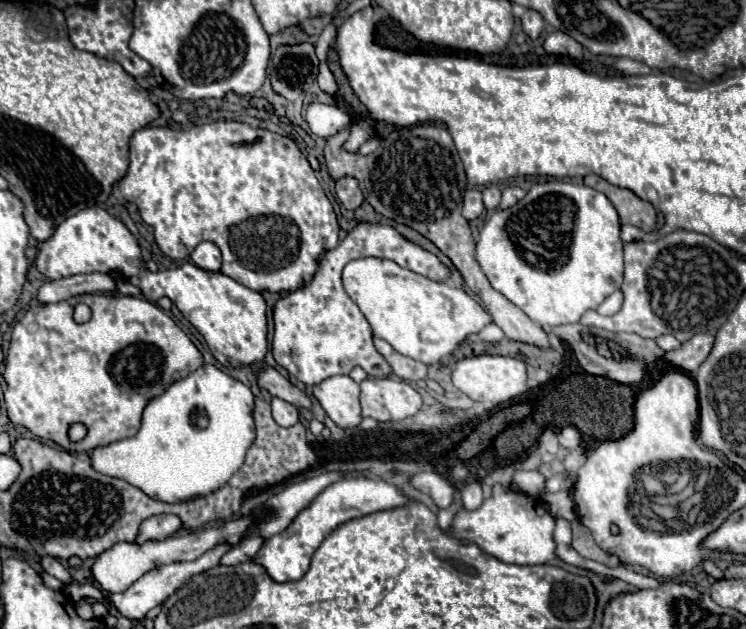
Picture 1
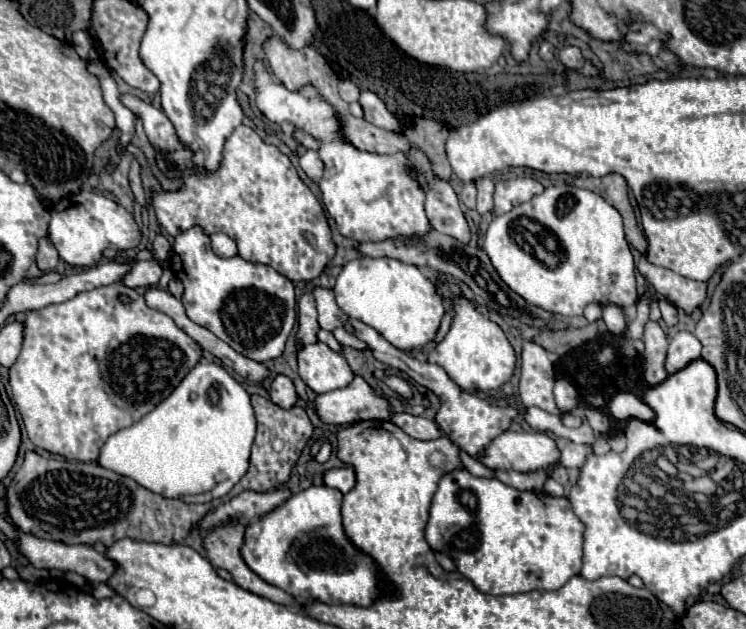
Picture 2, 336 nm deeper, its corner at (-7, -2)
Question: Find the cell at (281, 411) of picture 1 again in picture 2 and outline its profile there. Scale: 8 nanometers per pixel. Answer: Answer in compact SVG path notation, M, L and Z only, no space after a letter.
M277 375L271 383L269 389L269 397L275 405L283 407L283 409L291 409L297 403L297 393L295 393L295 385L291 383L289 377L285 375Z

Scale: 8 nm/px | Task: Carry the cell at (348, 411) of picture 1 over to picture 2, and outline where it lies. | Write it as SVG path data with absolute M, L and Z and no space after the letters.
M321 341L313 343L313 345L305 345L297 353L297 363L299 363L301 379L317 395L335 391L335 389L343 389L355 377L355 373L347 365L347 361L339 353L331 351Z

